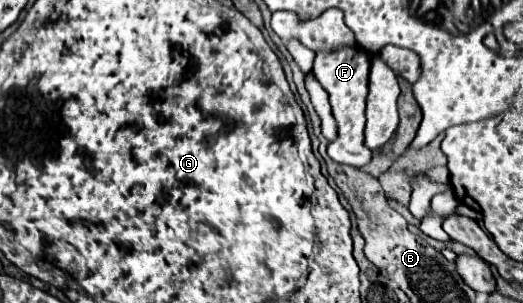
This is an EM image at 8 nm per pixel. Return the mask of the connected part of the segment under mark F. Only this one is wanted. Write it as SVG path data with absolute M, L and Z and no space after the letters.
M344 47L338 51L318 51L314 59L312 73L318 79L318 83L328 93L332 115L338 123L338 139L328 145L328 155L336 163L362 167L370 161L372 151L364 145L364 99L368 95L368 77L370 72L370 53L362 47Z

